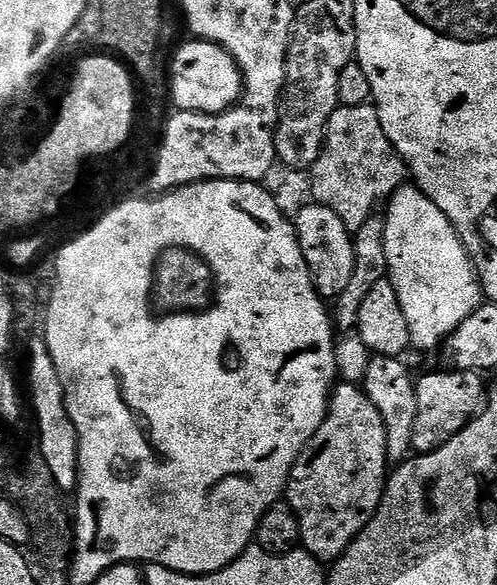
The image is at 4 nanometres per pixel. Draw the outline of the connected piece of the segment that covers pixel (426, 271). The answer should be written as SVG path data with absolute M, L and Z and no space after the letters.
M398 187L386 207L383 220L386 278L390 279L397 301L401 301L401 310L405 312L411 347L431 351L480 307L479 280L463 248L460 232L455 230L449 217L425 197L420 187Z

